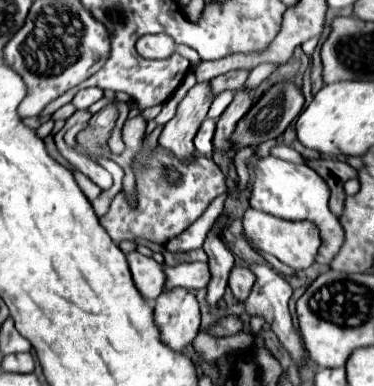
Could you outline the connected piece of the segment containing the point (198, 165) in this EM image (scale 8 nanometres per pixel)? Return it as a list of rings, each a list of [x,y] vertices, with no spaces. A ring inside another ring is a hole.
[[[161,146],[153,156],[151,166],[145,172],[135,172],[135,174],[139,192],[137,208],[129,208],[125,194],[119,192],[113,198],[109,212],[99,218],[101,226],[109,232],[115,244],[119,244],[121,240],[135,240],[135,238],[147,238],[151,242],[165,244],[171,238],[185,232],[219,194],[227,192],[225,176],[211,158],[203,158],[201,154],[197,154],[197,158],[191,164],[183,164],[173,154],[167,154],[167,150],[163,150]],[[165,168],[175,170],[179,174],[179,182],[167,182]]]

